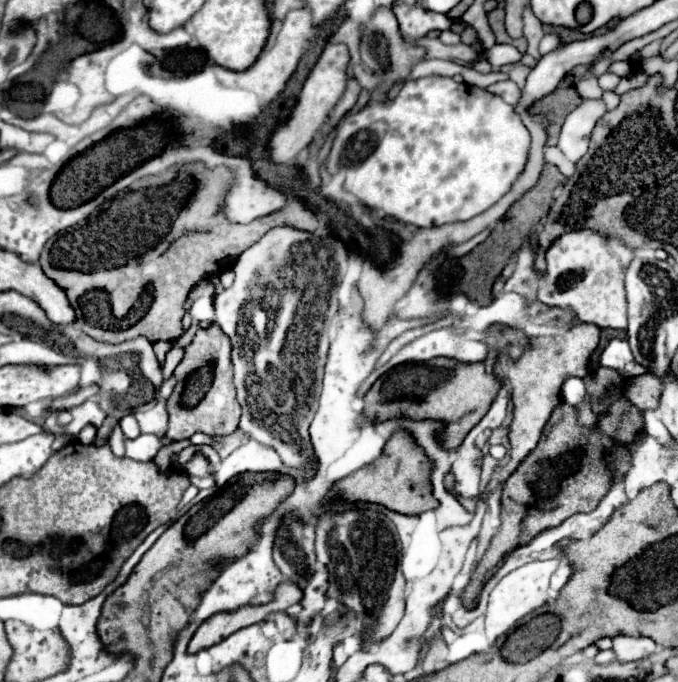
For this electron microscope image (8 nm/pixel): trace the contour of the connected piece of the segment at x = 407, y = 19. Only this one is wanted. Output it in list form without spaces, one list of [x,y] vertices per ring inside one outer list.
[[[396,2],[392,6],[398,24],[400,24],[400,32],[406,40],[416,40],[426,36],[430,30],[448,30],[452,20],[448,16],[440,16],[436,12],[428,12],[424,8],[418,8],[416,4],[404,4],[404,2]]]

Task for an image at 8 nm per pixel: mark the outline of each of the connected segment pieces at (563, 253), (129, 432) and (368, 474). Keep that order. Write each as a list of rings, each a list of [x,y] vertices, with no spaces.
[[[588,228],[582,230],[572,230],[564,236],[560,236],[546,252],[546,286],[538,292],[538,300],[548,304],[548,306],[562,306],[562,308],[572,308],[576,316],[582,322],[592,322],[600,328],[614,328],[614,330],[626,330],[628,320],[626,320],[626,296],[624,296],[624,272],[634,256],[634,250],[620,244],[616,238],[606,238],[596,232],[588,232]]]
[[[132,414],[124,416],[124,418],[120,420],[120,426],[122,426],[122,432],[124,432],[126,438],[134,440],[134,438],[138,436],[138,424],[136,424],[136,418],[134,418]]]
[[[396,430],[384,446],[382,456],[378,456],[372,464],[360,468],[358,472],[342,478],[334,484],[332,496],[344,496],[350,502],[376,502],[400,514],[422,514],[430,508],[438,508],[438,500],[432,496],[430,484],[432,462],[426,456],[424,448],[416,444],[410,432]]]

